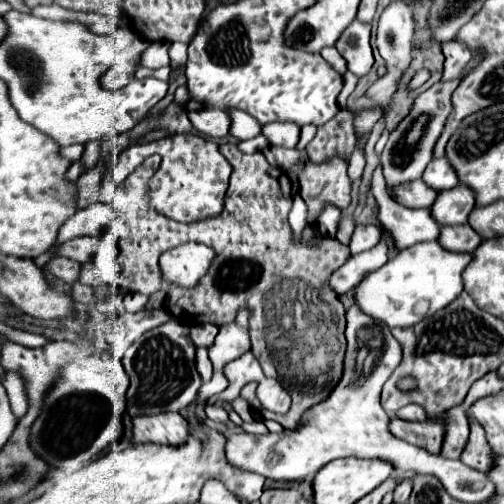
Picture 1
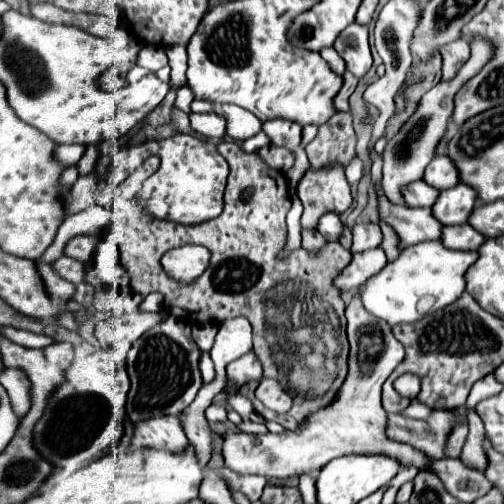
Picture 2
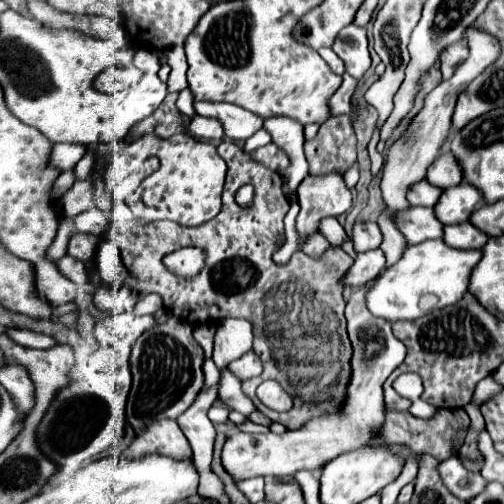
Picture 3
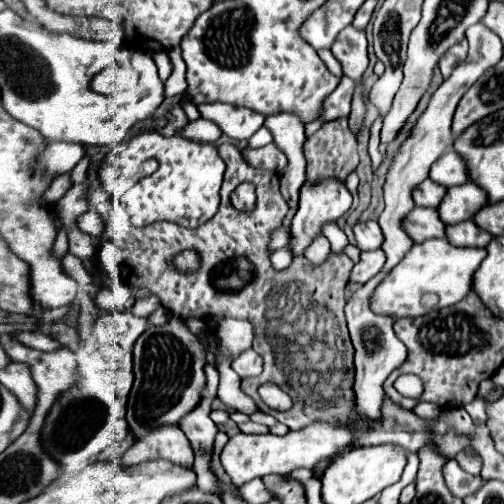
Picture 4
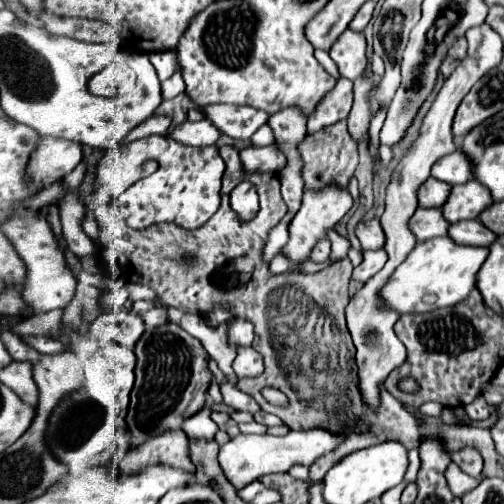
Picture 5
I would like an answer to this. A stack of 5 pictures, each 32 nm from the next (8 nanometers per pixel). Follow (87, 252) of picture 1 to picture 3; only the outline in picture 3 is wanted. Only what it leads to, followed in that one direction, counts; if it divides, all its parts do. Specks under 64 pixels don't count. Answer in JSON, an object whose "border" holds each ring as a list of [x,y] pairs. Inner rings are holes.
{"border":[[[74,234],[68,242],[68,256],[74,256],[82,262],[90,260],[90,256],[94,256],[98,250],[98,244],[94,248],[94,236],[86,236],[86,234]]]}

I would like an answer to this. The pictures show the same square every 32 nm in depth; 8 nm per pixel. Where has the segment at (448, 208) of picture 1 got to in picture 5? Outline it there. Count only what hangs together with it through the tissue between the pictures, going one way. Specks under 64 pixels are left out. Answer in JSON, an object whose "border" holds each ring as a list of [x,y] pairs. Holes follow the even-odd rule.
{"border":[[[470,180],[468,184],[452,186],[452,192],[442,208],[444,220],[456,224],[460,220],[476,218],[490,204],[492,204],[490,192],[476,180]]]}

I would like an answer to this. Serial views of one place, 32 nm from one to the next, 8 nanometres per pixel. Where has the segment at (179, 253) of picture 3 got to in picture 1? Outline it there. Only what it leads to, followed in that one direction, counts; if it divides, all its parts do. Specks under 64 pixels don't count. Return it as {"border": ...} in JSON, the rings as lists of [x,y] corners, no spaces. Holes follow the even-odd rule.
{"border":[[[187,243],[170,249],[159,258],[162,278],[182,288],[196,288],[214,257],[215,251],[203,244]]]}

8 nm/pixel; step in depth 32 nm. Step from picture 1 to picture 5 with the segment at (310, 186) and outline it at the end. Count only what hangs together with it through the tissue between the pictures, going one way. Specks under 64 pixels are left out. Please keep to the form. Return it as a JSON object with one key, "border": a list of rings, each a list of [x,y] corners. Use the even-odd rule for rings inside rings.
{"border":[[[328,186],[328,188],[320,188],[320,192],[308,192],[304,190],[302,196],[302,206],[298,210],[298,214],[292,218],[290,222],[290,240],[288,244],[282,248],[282,252],[292,260],[292,264],[298,264],[302,260],[308,260],[310,248],[326,236],[326,230],[330,226],[334,226],[348,210],[352,208],[352,196],[348,190],[344,188],[336,188],[336,186]]]}

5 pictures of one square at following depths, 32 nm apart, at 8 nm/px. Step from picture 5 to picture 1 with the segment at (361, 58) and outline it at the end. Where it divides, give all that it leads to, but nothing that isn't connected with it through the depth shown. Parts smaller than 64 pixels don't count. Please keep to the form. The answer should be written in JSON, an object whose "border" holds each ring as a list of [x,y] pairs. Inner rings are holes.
{"border":[[[354,18],[352,24],[342,32],[342,36],[336,42],[338,52],[348,62],[348,70],[356,76],[368,74],[374,64],[370,34],[372,34],[372,26]]]}

